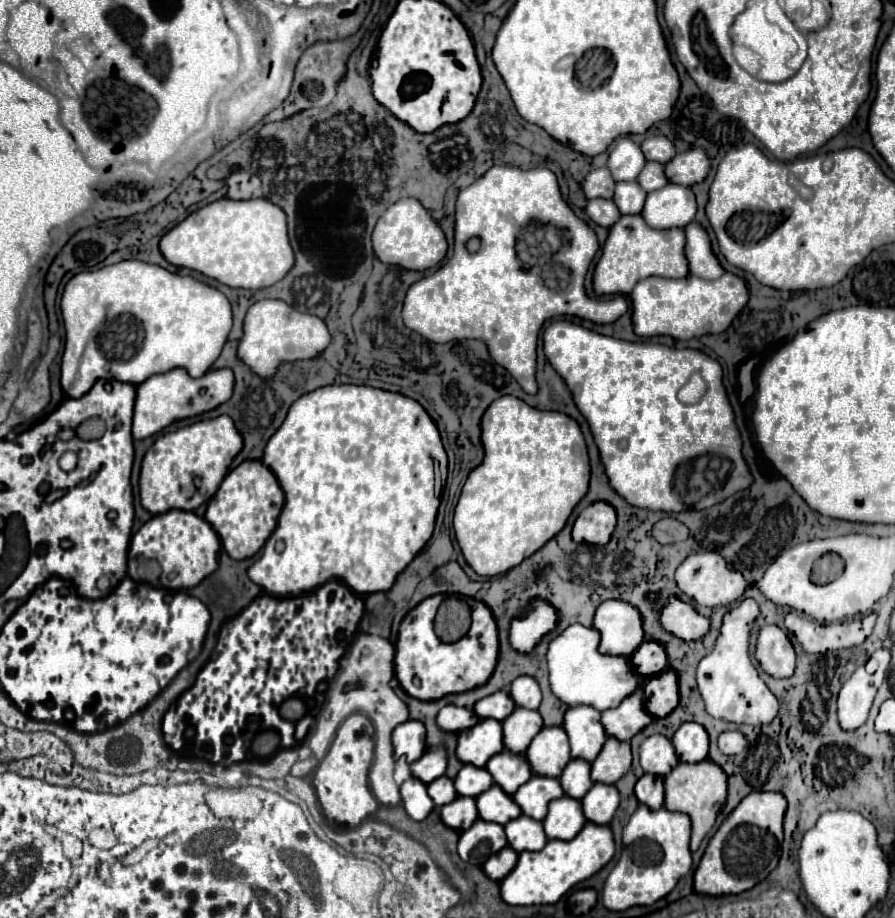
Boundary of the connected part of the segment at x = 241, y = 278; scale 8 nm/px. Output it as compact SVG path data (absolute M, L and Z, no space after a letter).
M265 198L215 200L189 214L159 242L165 260L179 268L201 272L225 286L259 290L279 282L293 266L293 250L287 238L285 214Z

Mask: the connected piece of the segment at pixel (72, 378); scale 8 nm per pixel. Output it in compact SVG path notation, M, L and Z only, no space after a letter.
M123 260L101 270L75 274L65 286L61 312L67 332L61 360L61 388L69 398L81 398L99 378L113 378L137 386L153 374L169 372L175 368L185 368L191 378L199 378L221 354L233 320L231 304L219 290L201 284L191 276L171 274L165 268L139 260Z

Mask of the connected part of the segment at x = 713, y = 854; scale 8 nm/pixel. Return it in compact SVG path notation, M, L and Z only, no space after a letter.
M751 792L725 818L693 874L693 888L697 894L723 896L741 894L763 882L775 870L781 856L785 798L779 792Z

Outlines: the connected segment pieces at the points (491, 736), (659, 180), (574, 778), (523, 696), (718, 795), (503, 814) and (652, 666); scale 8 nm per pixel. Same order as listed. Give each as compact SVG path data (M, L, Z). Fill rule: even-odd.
M493 718L479 720L457 738L457 758L461 764L483 768L487 760L499 752L503 752L503 730L501 722L495 722Z
M647 162L645 168L641 170L641 174L637 176L637 182L639 186L645 190L645 192L653 192L653 190L659 190L667 184L667 178L663 174L663 164L657 164L657 162Z
M571 760L565 766L563 774L559 776L559 782L567 796L581 800L583 794L587 794L587 790L593 786L593 782L589 778L589 770L591 770L591 764L583 762L583 760Z
M519 676L509 688L509 696L513 698L515 706L527 708L527 710L537 710L541 702L539 684L531 676Z
M703 760L697 764L677 764L671 774L665 778L665 808L671 812L683 812L691 818L691 852L697 852L705 834L713 828L719 810L723 808L727 798L727 776L723 770L711 762Z
M493 784L487 792L483 792L477 800L477 810L479 810L479 818L485 822L495 822L495 824L507 824L509 820L515 820L521 810L519 806L513 802L511 796L503 794L503 790Z
M643 642L635 654L631 656L631 664L635 666L635 672L641 678L649 678L655 674L661 674L663 670L667 670L667 658L663 654L663 648L657 642Z

